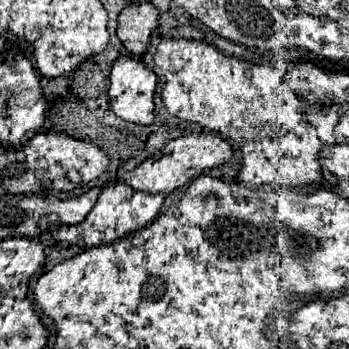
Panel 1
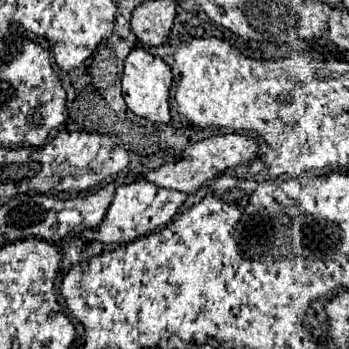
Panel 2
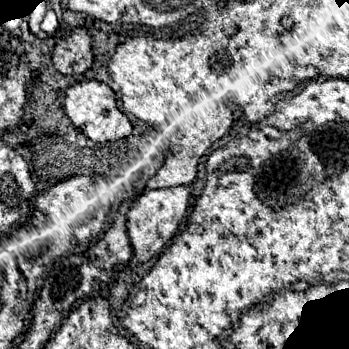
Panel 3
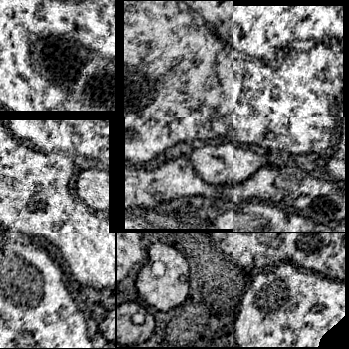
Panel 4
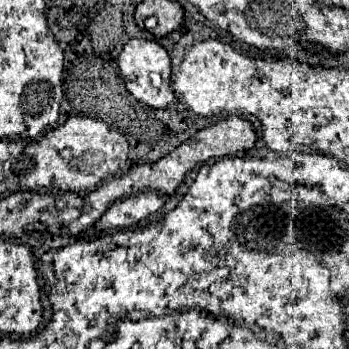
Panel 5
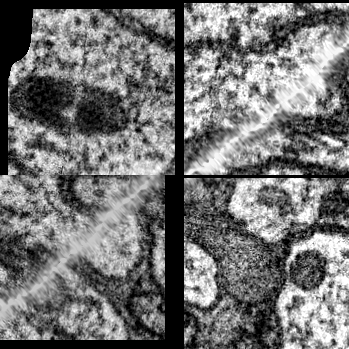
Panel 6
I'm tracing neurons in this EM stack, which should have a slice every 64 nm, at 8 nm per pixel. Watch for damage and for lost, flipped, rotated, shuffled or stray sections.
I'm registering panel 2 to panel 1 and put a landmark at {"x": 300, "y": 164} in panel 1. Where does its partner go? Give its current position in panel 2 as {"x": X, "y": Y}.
{"x": 323, "y": 152}

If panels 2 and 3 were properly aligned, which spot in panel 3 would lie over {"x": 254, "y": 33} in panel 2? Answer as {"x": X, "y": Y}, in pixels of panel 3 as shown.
{"x": 161, "y": 13}

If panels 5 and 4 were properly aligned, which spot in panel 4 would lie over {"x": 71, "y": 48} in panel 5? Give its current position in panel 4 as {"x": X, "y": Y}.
{"x": 223, "y": 329}

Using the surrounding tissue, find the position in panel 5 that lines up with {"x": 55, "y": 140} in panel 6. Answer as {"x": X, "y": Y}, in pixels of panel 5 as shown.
{"x": 304, "y": 191}

